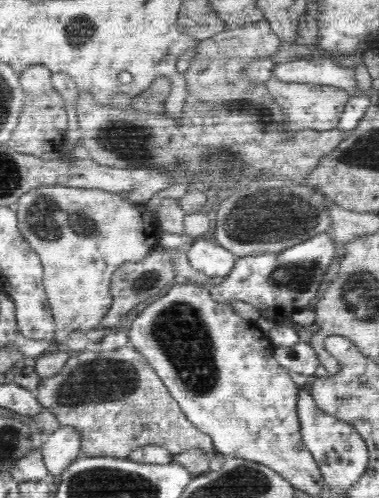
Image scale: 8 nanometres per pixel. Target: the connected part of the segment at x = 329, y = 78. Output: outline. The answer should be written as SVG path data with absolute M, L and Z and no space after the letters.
M308 57L278 63L272 69L272 77L282 82L308 82L309 84L332 85L347 91L357 87L356 73L348 66L336 64L334 58L316 59L310 61Z

